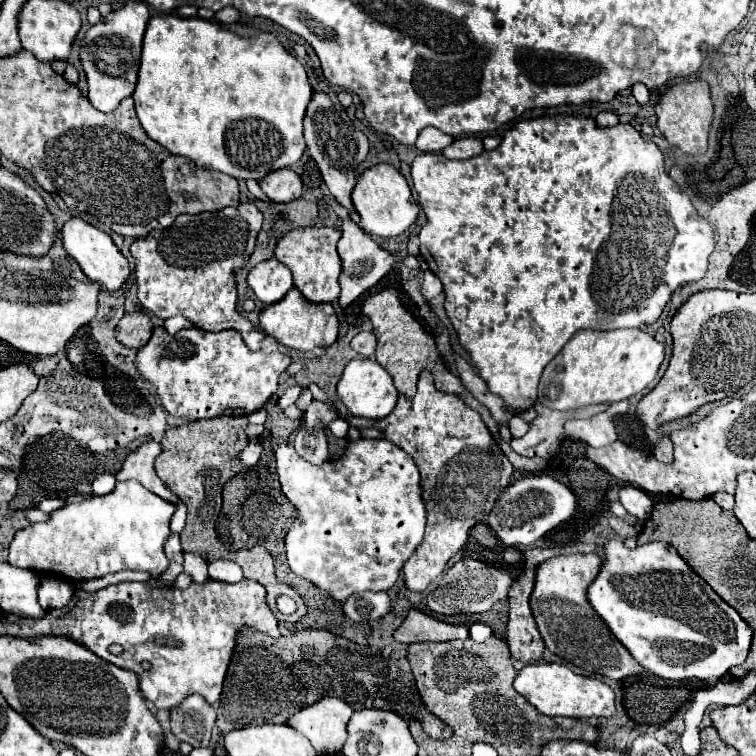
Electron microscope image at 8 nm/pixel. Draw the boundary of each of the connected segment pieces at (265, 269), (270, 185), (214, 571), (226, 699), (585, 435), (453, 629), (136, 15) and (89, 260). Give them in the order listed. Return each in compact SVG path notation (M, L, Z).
M270 258L248 272L248 284L262 304L274 304L292 288L292 272L276 258Z
M288 168L264 176L260 180L260 188L272 202L288 202L288 200L298 200L302 196L302 180L296 172Z
M230 560L210 562L208 574L210 574L210 580L226 582L226 584L234 584L234 582L242 580L242 568L236 562L230 562Z
M252 628L246 630L238 638L226 674L216 726L220 732L228 732L242 726L286 722L302 706L312 706L326 696L336 696L356 710L392 710L406 722L420 720L424 732L434 740L446 740L454 734L448 724L426 710L412 672L402 672L378 650L338 638L328 630L302 630L278 640Z
M616 402L606 412L600 412L588 420L568 420L564 425L565 435L569 438L580 438L588 444L608 446L616 440L614 436L614 416L624 414L628 410L628 402Z
M410 610L402 626L394 632L396 642L448 642L448 640L468 640L468 626L452 626L442 620L436 620L420 610Z
M128 2L120 10L110 12L80 40L80 66L86 72L88 98L100 112L112 112L126 96L132 96L136 88L136 72L140 68L140 52L146 24L150 20L148 6L144 2Z
M72 218L64 224L62 228L62 244L64 248L68 250L68 254L80 264L82 272L90 278L90 280L96 280L102 288L106 288L108 292L116 292L120 290L126 282L130 282L130 266L128 266L128 260L122 256L122 252L114 246L112 238L94 228L92 224L84 222L82 218Z

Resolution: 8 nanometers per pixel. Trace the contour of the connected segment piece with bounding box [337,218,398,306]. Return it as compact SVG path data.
M350 218L342 222L342 235L337 243L337 251L342 258L342 266L344 266L342 276L340 276L340 288L342 288L342 294L338 298L340 306L348 306L350 302L354 302L360 294L364 294L376 282L380 282L388 274L388 270L398 262L398 258L392 252L378 246L376 240L370 234L362 232L358 224L352 222Z

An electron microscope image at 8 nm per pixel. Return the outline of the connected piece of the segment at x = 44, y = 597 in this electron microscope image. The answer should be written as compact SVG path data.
M42 578L38 584L38 602L44 610L64 608L74 596L72 584L54 578Z

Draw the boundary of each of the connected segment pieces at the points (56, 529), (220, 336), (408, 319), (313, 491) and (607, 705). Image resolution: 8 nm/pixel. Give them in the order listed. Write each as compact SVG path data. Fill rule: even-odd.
M136 480L116 482L116 488L110 494L94 496L84 502L66 504L60 510L50 512L50 518L44 522L36 522L18 530L14 534L12 544L8 546L8 564L18 568L28 568L34 572L56 574L70 580L90 580L104 576L108 572L118 570L142 570L148 572L152 578L158 578L168 568L168 558L164 556L164 542L170 536L170 516L174 514L174 506L160 496L146 490Z
M162 326L154 328L152 338L138 350L134 366L158 392L160 404L172 416L186 420L248 416L260 410L278 390L278 378L292 356L284 348L274 352L250 350L236 330L202 332L184 328L174 336Z
M386 288L382 292L376 292L376 294L370 294L366 296L364 304L360 306L362 314L368 316L374 324L374 334L378 338L378 346L376 346L376 352L374 352L374 358L376 362L386 368L386 372L390 372L392 380L394 380L394 386L400 394L404 394L406 398L414 398L414 392L416 392L416 382L418 382L418 376L422 370L428 370L432 376L434 376L434 382L436 382L436 388L440 392L446 392L446 394L456 394L464 400L466 406L470 406L472 410L476 410L480 416L482 416L482 422L488 426L490 434L494 440L500 440L498 436L498 424L496 420L492 418L490 410L480 404L470 392L466 392L466 388L462 386L460 378L454 376L446 366L444 362L440 360L440 354L436 350L436 344L432 340L430 334L426 334L426 330L420 326L420 322L400 304L400 298L398 298L398 292L394 288Z
M360 438L340 460L322 466L302 460L292 444L280 444L276 466L282 492L298 510L286 534L290 570L326 590L340 604L354 592L392 588L426 528L420 472L414 460L392 442Z
M564 663L528 664L518 672L514 680L514 688L538 712L546 716L570 716L570 718L604 716L604 718L610 718L616 712L614 690L608 684L598 679L578 676Z

